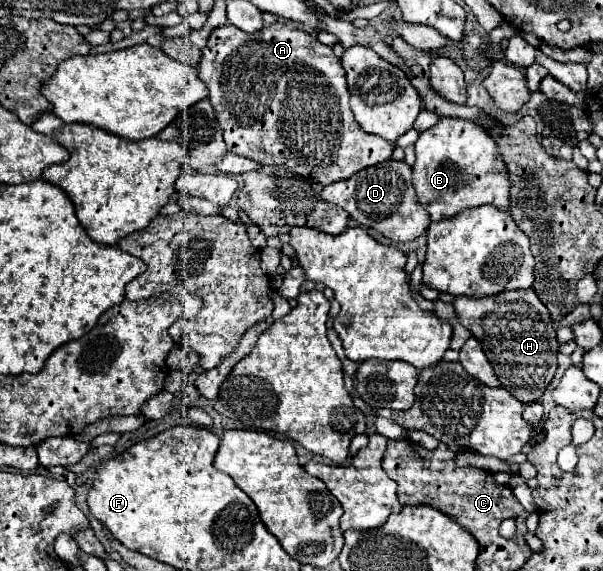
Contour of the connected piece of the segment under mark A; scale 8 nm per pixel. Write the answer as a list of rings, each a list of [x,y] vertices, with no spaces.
[[[284,20],[274,26],[264,26],[256,34],[246,34],[234,26],[216,28],[202,50],[198,76],[210,90],[210,104],[216,110],[216,120],[224,130],[228,150],[262,166],[284,166],[294,176],[326,186],[338,180],[348,180],[362,168],[388,160],[394,152],[392,142],[366,134],[354,120],[348,106],[350,94],[344,68],[332,48],[324,46],[316,36],[290,28]]]

